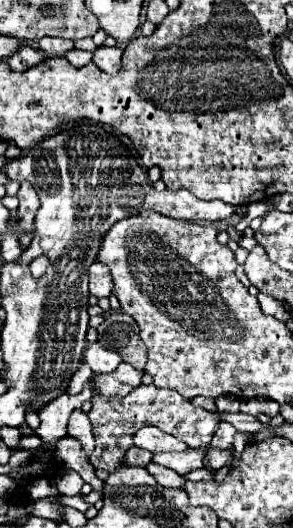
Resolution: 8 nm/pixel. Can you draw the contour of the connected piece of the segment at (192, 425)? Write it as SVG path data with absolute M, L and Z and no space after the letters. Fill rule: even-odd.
M153 383L139 385L123 399L99 399L95 395L91 403L93 407L89 411L89 419L97 445L89 461L95 469L103 469L107 473L111 473L117 465L123 463L123 451L131 447L131 435L143 425L155 425L161 431L185 441L189 447L207 447L219 427L219 417L215 413L201 407L193 407L177 391L160 389Z

